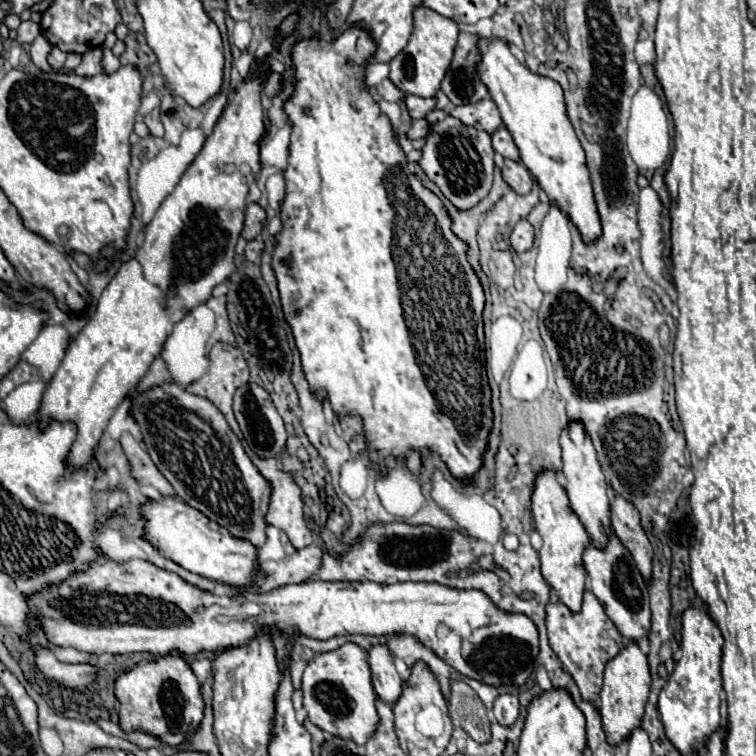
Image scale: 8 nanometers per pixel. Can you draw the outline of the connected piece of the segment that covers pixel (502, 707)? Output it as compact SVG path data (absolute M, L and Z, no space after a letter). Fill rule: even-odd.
M502 694L494 702L494 716L502 726L512 726L518 720L520 714L520 702L518 696Z

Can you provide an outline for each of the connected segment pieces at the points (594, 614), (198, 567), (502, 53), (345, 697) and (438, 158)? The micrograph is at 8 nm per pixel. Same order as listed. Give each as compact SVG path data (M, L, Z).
M592 592L584 594L584 604L578 614L572 614L556 596L552 596L550 604L546 606L546 626L548 626L550 648L560 658L562 670L574 678L582 700L598 706L604 668L626 646L624 636L604 614L604 608L600 606L598 598Z
M178 498L148 502L146 506L142 506L142 518L146 520L146 538L164 556L194 574L228 586L250 586L250 582L260 572L258 548L252 546L252 542L234 538L224 526L206 518L202 512L194 510Z
M482 38L480 50L484 50L480 62L480 80L488 86L504 126L510 130L514 144L520 150L524 166L536 176L538 186L548 194L552 204L556 204L572 220L582 240L592 244L602 236L602 226L590 184L590 172L586 168L586 156L568 120L562 88L550 78L532 74L524 64L518 62L508 44L498 38Z
M344 644L338 650L316 654L304 670L302 692L308 718L320 730L356 744L366 744L376 734L380 716L376 712L376 694L372 688L370 666L366 652L356 644Z
M446 116L442 122L436 122L430 128L422 148L420 166L456 208L468 210L480 202L480 198L484 198L492 186L494 150L490 134L476 130L474 126L464 126L458 118Z

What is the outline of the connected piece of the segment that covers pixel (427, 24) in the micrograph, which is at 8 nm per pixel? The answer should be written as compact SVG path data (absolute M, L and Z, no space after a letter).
M420 6L414 12L414 30L410 36L408 46L404 48L402 54L398 54L396 58L392 58L390 62L390 80L406 94L414 94L414 96L422 96L422 98L430 98L436 96L436 92L440 90L442 78L450 66L454 48L456 48L456 40L458 40L458 26L456 22L452 22L450 18Z

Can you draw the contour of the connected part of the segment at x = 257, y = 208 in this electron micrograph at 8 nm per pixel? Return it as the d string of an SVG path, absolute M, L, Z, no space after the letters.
M248 204L246 208L246 220L244 220L244 230L242 230L242 238L246 240L254 240L264 226L266 220L266 212L262 210L260 204Z

